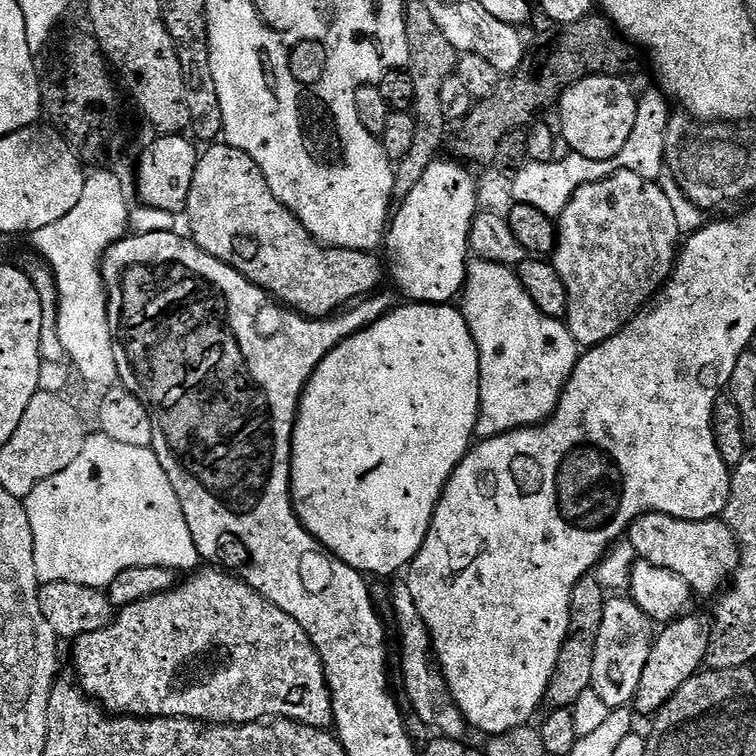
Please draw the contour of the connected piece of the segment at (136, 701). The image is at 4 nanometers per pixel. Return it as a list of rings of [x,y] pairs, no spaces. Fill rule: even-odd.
[[[204,566],[193,571],[185,582],[177,583],[170,592],[154,594],[154,598],[146,598],[142,602],[134,602],[130,606],[119,609],[115,613],[110,626],[98,630],[94,634],[82,634],[77,636],[72,648],[72,664],[80,675],[79,687],[84,689],[84,695],[91,696],[101,708],[112,714],[122,716],[138,716],[151,718],[153,716],[165,716],[174,718],[182,716],[185,720],[198,720],[205,725],[213,724],[255,724],[267,721],[269,718],[283,718],[294,720],[298,724],[314,726],[315,728],[331,729],[334,724],[332,715],[332,691],[328,689],[328,683],[324,677],[324,664],[320,661],[320,655],[310,642],[308,635],[298,626],[290,614],[278,610],[262,594],[258,594],[253,588],[238,576],[231,572],[225,572],[215,566]]]

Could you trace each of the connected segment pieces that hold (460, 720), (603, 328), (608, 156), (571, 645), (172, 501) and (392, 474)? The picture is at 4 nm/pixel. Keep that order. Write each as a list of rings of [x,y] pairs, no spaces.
[[[407,582],[393,586],[392,604],[396,607],[396,620],[400,623],[400,672],[404,675],[404,692],[408,695],[417,718],[441,737],[464,740],[467,732],[470,732],[468,719],[462,714],[448,679],[440,669],[440,662],[432,648],[432,635],[422,614],[418,614],[418,606],[414,606],[414,594],[410,594]]]
[[[621,170],[576,191],[558,218],[556,250],[550,263],[558,270],[566,286],[566,323],[581,349],[595,348],[617,336],[633,316],[659,293],[676,267],[681,244],[682,234],[678,230],[678,222],[674,222],[674,209],[659,183],[642,178],[631,170]]]
[[[587,76],[559,97],[559,135],[571,151],[591,160],[613,160],[626,145],[632,143],[636,121],[637,93],[632,93],[629,81],[623,76]]]
[[[589,574],[578,582],[572,595],[572,613],[568,637],[564,640],[554,666],[554,674],[548,683],[547,703],[552,708],[571,708],[592,687],[594,678],[594,646],[598,642],[598,626],[602,626],[602,614],[606,603],[604,587],[596,581],[595,575]]]
[[[103,434],[95,435],[89,435],[85,439],[78,458],[74,458],[74,462],[66,466],[66,470],[58,470],[58,474],[38,482],[38,486],[34,486],[34,490],[30,490],[30,494],[23,497],[24,509],[30,518],[30,530],[34,534],[34,566],[36,577],[41,585],[50,582],[74,582],[78,586],[104,590],[110,582],[114,582],[114,578],[118,578],[118,574],[122,574],[122,570],[130,570],[134,566],[162,566],[171,568],[180,574],[188,574],[199,569],[202,561],[198,554],[198,546],[194,546],[194,538],[190,538],[190,526],[186,526],[186,514],[182,514],[178,494],[174,494],[174,486],[170,486],[170,478],[166,478],[166,470],[162,470],[162,462],[158,462],[152,449],[142,446],[126,446],[126,442],[114,442],[114,438]]]
[[[415,302],[405,303],[405,308],[393,307],[378,322],[374,322],[368,328],[363,328],[358,334],[343,340],[314,370],[314,374],[308,379],[308,384],[304,387],[304,394],[300,397],[300,410],[296,413],[296,429],[292,431],[292,505],[296,507],[296,516],[304,523],[304,528],[327,552],[333,552],[339,560],[346,562],[354,571],[372,576],[392,576],[395,572],[403,573],[408,565],[418,554],[422,542],[426,538],[428,528],[432,524],[432,516],[436,513],[436,504],[444,492],[444,487],[448,485],[448,480],[452,476],[452,471],[462,462],[462,458],[473,447],[476,436],[476,423],[480,417],[480,355],[476,349],[474,338],[470,334],[470,326],[466,322],[463,311],[452,304],[417,304]]]

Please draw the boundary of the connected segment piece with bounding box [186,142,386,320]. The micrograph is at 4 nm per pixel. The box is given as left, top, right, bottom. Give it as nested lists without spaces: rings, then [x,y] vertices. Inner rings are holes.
[[[216,142],[200,152],[200,161],[194,170],[194,182],[190,186],[190,198],[186,209],[190,238],[206,254],[226,262],[238,274],[254,282],[262,290],[266,290],[285,308],[299,312],[314,320],[322,320],[326,316],[335,316],[337,312],[361,301],[365,296],[373,295],[376,288],[386,280],[386,268],[379,255],[371,252],[355,252],[345,248],[330,248],[314,239],[302,222],[292,211],[268,188],[266,178],[250,158],[242,150],[230,146],[227,142]]]

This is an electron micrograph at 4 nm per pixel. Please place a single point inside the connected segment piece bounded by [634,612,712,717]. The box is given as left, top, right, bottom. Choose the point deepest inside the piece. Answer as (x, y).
(678, 653)

